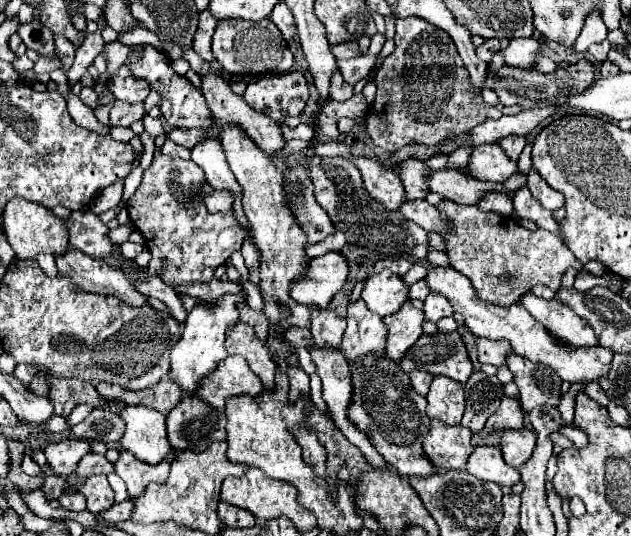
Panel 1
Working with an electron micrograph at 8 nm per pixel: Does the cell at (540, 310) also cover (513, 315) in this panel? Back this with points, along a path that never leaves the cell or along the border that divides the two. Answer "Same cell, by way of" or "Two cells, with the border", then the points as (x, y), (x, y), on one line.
Two cells, with the border (520, 301), (531, 313), (531, 316), (545, 327), (548, 335), (552, 336), (553, 342), (565, 343), (566, 347), (571, 347), (572, 349), (598, 347)

